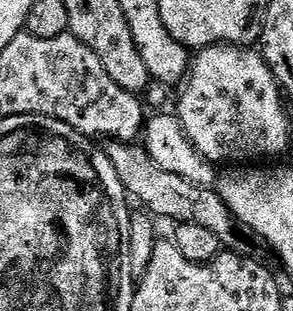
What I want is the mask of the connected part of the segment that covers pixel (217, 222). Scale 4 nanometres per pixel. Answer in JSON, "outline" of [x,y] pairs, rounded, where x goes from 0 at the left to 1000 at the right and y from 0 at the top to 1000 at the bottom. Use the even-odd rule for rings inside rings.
{"outline":[[[372,453],[355,463],[352,482],[379,531],[392,531],[392,556],[406,556],[406,582],[420,582],[430,630],[457,643],[468,637],[498,666],[485,669],[512,695],[539,707],[543,701],[580,704],[580,720],[590,723],[611,717],[679,723],[683,733],[734,749],[765,804],[792,820],[819,820],[826,833],[901,836],[908,830],[911,797],[898,762],[884,762],[870,736],[833,730],[816,698],[802,698],[802,685],[775,672],[761,633],[747,633],[747,621],[727,601],[683,601],[611,569],[611,556],[570,556],[570,543],[529,531],[522,508],[495,489],[491,469],[464,466],[457,457]]]}

